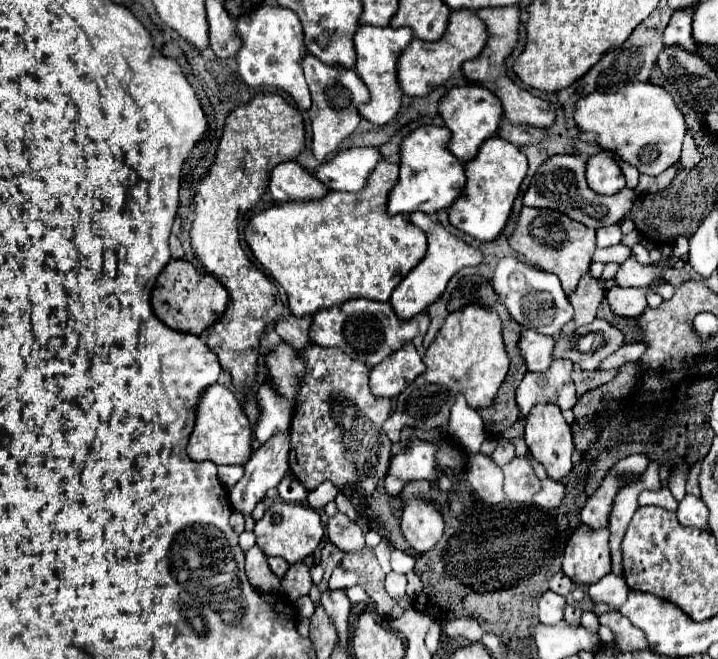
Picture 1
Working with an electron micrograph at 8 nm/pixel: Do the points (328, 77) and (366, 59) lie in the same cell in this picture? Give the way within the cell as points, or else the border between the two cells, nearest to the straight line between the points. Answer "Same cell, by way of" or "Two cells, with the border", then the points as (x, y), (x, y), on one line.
Two cells, with the border (354, 69), (370, 92), (369, 102), (358, 109), (362, 117)

